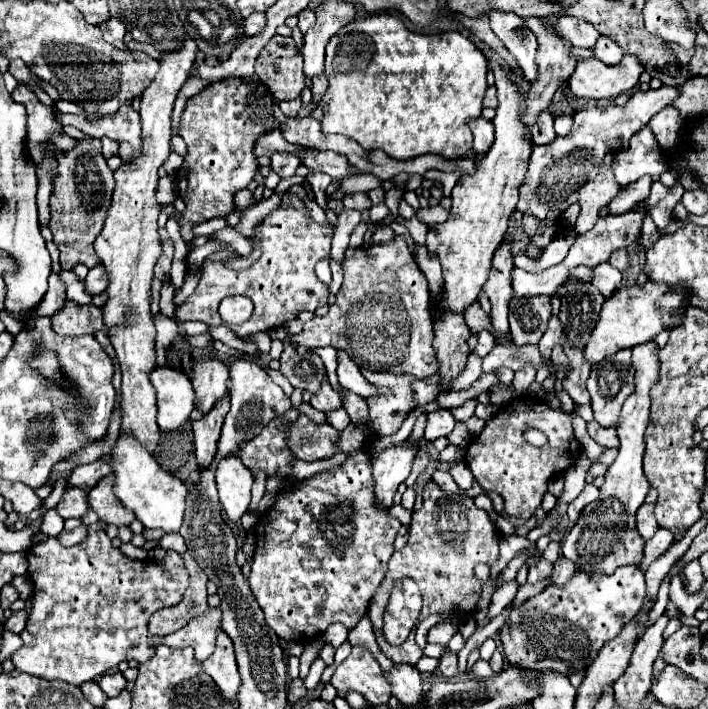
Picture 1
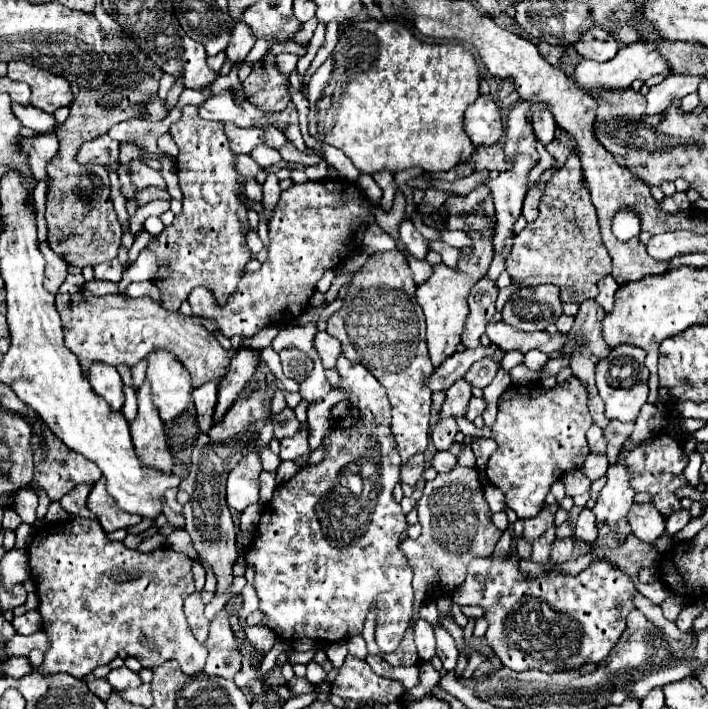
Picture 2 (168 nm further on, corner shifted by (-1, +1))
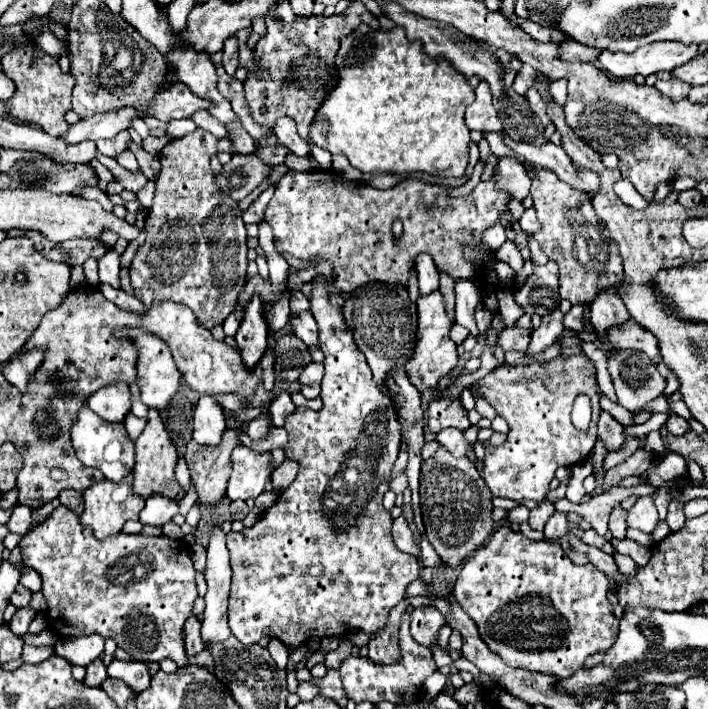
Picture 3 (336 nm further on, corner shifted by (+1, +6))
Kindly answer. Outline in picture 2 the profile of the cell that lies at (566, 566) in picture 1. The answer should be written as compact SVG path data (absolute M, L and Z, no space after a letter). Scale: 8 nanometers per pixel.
M556 538L556 542L552 542L552 562L554 564L562 564L572 556L574 550L574 542L572 538Z

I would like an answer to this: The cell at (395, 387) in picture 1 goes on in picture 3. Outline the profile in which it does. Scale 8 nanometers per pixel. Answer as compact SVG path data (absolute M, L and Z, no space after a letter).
M510 327L510 329L504 329L504 331L496 337L496 347L500 347L502 351L512 351L512 349L516 349L516 351L526 351L528 341L530 341L530 333L528 333L528 331Z

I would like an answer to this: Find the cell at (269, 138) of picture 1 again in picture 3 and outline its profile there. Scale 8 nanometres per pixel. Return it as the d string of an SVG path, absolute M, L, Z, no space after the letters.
M196 111L194 117L190 117L190 119L194 119L194 123L198 127L202 127L204 131L216 135L218 139L228 139L230 137L228 135L228 127L224 123L220 123L216 117L212 117L208 111Z

